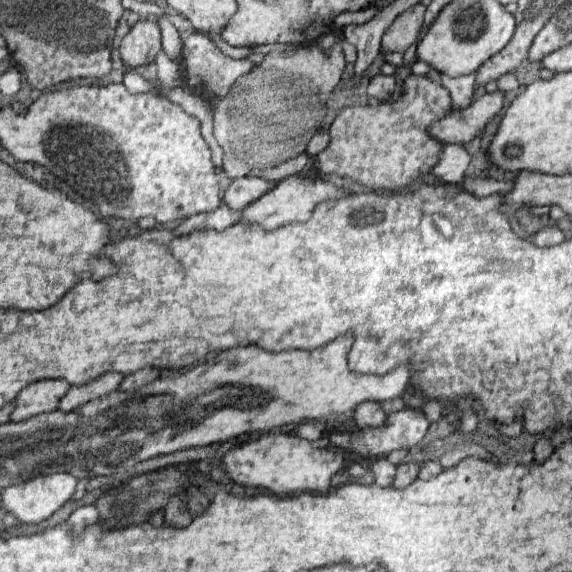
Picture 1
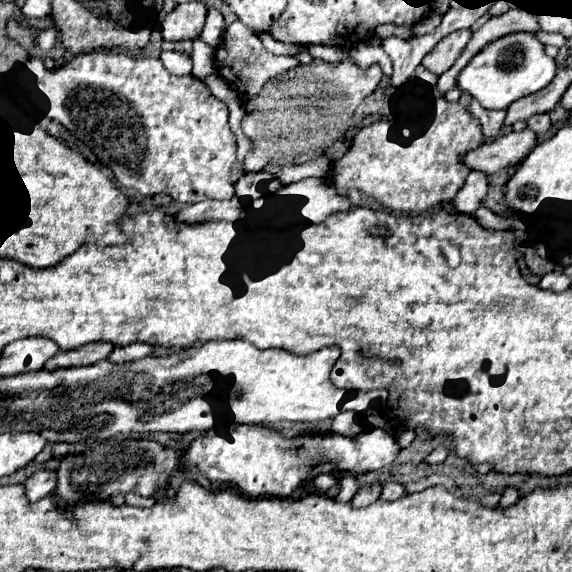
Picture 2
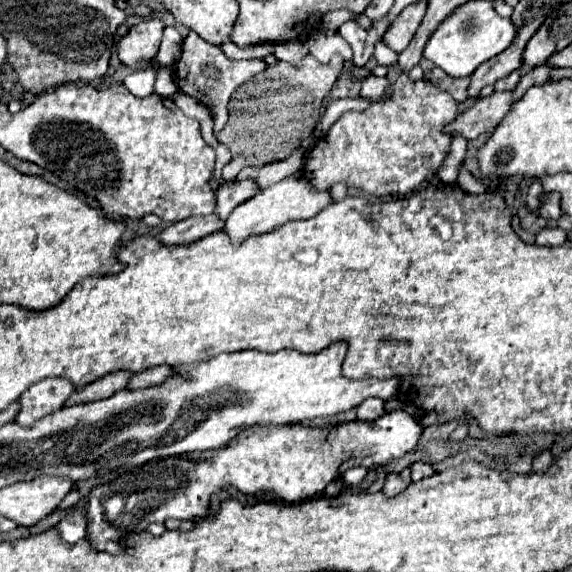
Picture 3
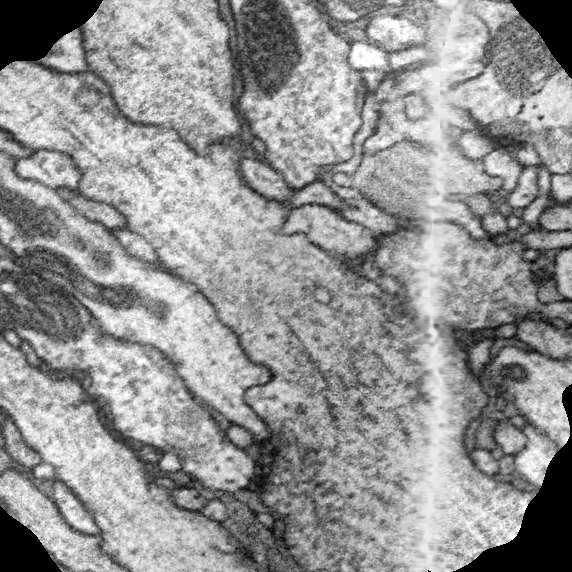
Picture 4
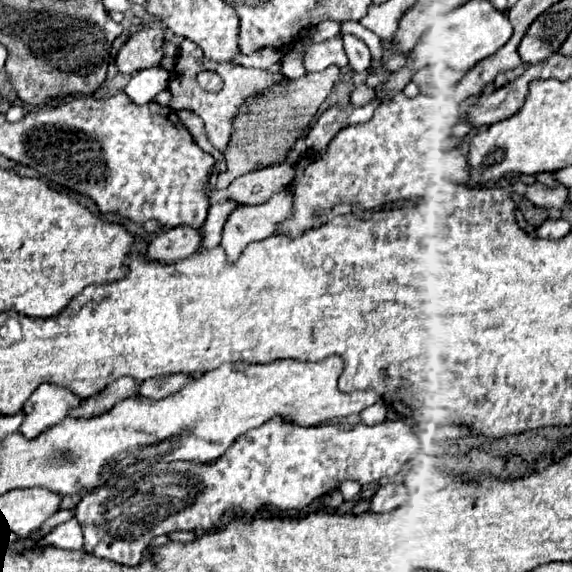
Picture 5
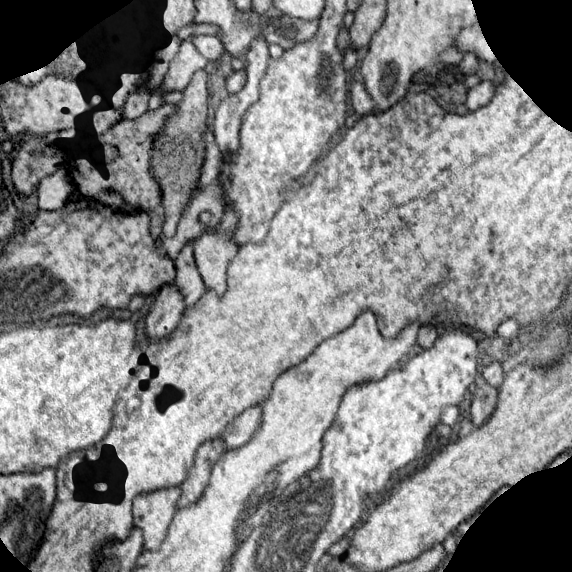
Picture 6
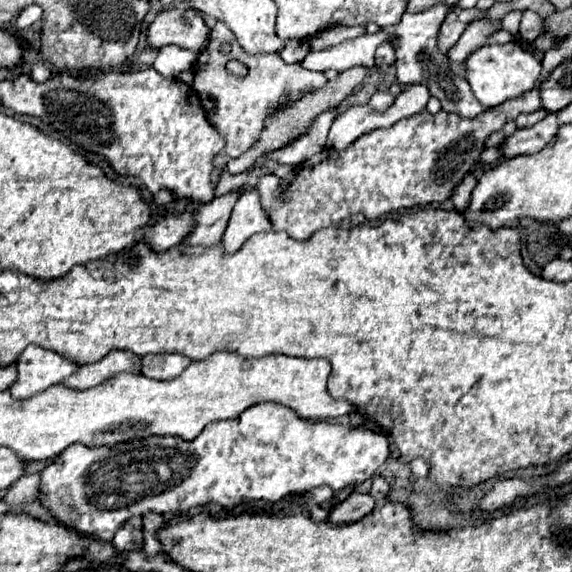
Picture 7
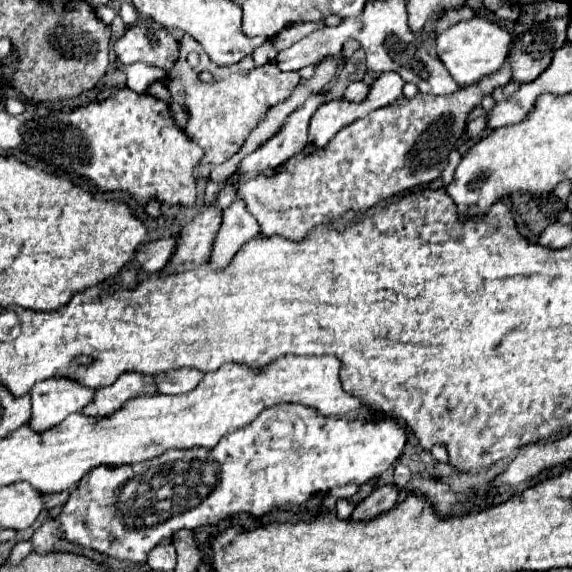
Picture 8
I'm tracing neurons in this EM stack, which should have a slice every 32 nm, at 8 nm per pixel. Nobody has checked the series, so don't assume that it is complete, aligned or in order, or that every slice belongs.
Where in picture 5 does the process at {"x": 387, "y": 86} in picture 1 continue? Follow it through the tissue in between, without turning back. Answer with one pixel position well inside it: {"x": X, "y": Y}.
{"x": 363, "y": 95}

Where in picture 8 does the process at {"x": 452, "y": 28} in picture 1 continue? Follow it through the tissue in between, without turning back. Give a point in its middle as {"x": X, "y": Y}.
{"x": 472, "y": 49}

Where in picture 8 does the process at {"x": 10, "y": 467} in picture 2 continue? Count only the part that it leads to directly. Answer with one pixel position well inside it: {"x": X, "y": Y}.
{"x": 16, "y": 507}

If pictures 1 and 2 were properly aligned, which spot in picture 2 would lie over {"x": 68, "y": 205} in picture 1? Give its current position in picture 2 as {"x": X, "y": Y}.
{"x": 85, "y": 169}

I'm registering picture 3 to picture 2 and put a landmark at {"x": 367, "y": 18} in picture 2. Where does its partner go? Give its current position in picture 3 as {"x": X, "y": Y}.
{"x": 320, "y": 8}

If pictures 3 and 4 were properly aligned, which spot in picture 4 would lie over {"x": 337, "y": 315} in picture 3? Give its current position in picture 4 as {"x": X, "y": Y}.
{"x": 292, "y": 353}

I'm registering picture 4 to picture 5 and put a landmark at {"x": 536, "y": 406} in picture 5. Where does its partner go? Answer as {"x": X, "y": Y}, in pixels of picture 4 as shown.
{"x": 331, "y": 571}

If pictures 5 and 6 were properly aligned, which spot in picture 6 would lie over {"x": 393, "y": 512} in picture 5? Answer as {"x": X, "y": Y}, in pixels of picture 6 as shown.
{"x": 495, "y": 408}

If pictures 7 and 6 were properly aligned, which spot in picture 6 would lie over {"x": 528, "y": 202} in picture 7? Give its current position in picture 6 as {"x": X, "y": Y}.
{"x": 412, "y": 63}

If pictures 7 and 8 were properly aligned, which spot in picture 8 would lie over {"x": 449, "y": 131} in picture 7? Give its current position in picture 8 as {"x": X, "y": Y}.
{"x": 428, "y": 111}

